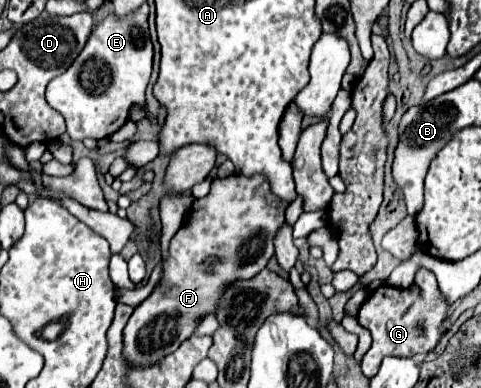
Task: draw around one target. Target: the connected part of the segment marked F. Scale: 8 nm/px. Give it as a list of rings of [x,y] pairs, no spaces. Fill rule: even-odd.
[[[231,174],[227,178],[213,178],[211,192],[195,200],[191,206],[191,212],[185,220],[185,224],[179,228],[179,232],[173,236],[171,246],[169,246],[169,260],[165,264],[165,274],[159,282],[159,286],[153,290],[153,294],[143,300],[133,316],[129,318],[125,332],[123,332],[123,358],[131,366],[151,366],[159,360],[163,360],[167,354],[175,352],[177,346],[187,340],[193,330],[195,330],[195,320],[201,316],[215,312],[215,304],[219,300],[221,290],[231,284],[237,278],[251,278],[255,276],[273,256],[273,238],[281,222],[285,220],[285,208],[287,202],[271,194],[269,182],[263,176],[241,176],[241,174]],[[205,256],[215,256],[217,264],[213,272],[205,272],[199,264],[205,260]]]

